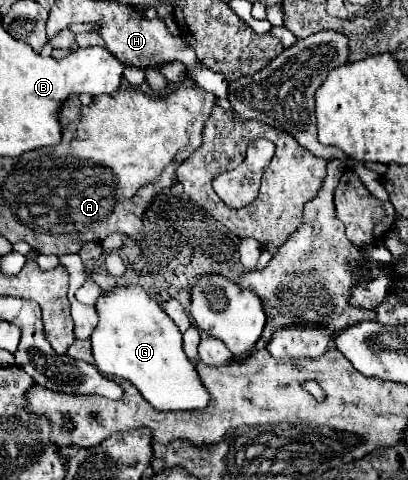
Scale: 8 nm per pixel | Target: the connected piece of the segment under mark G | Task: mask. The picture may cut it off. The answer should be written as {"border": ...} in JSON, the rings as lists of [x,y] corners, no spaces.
{"border":[[[117,285],[101,293],[95,311],[99,323],[91,333],[91,351],[103,375],[131,381],[159,411],[193,411],[209,403],[207,389],[181,349],[181,331],[141,285]]]}

